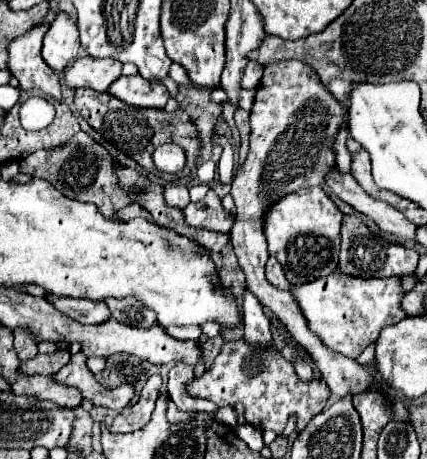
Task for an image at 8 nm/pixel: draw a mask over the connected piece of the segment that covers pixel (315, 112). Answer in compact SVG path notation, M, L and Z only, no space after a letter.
M283 60L265 66L265 74L257 88L249 120L251 148L247 160L241 164L233 178L231 196L237 206L237 220L229 232L241 270L245 272L247 288L259 298L263 306L275 312L275 316L287 326L291 336L305 348L311 362L319 368L323 380L335 396L353 396L369 388L377 388L387 398L393 420L411 422L409 410L391 388L375 380L375 376L367 368L359 366L353 358L331 352L325 344L321 344L321 340L309 330L307 320L293 294L273 288L265 278L265 262L269 258L269 252L263 236L263 212L267 212L275 200L289 192L319 186L325 182L327 172L335 166L333 140L343 122L343 106L327 92L311 66L299 60Z

